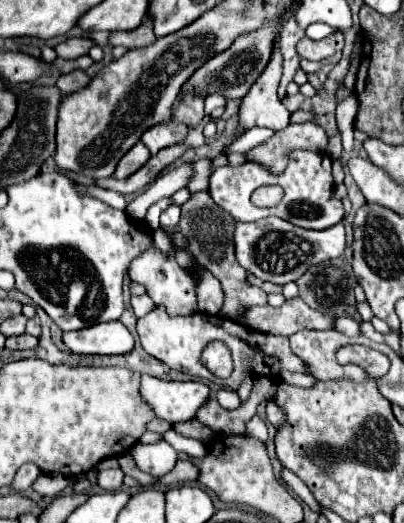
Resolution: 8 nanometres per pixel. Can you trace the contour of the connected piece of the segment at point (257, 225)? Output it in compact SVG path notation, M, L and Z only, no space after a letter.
M268 216L256 222L238 222L234 240L236 240L236 258L240 266L244 266L250 274L262 280L280 286L298 280L310 266L318 262L326 262L342 256L346 246L344 224L336 224L332 228L318 232L318 230L298 228L276 216Z

